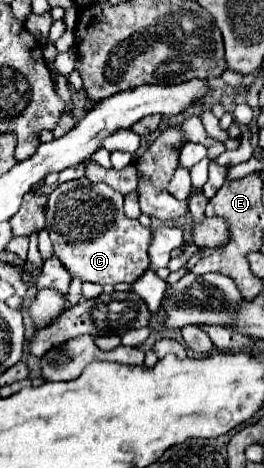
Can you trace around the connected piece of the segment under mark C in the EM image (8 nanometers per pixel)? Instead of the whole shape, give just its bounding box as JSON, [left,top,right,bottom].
[45,178,151,284]

